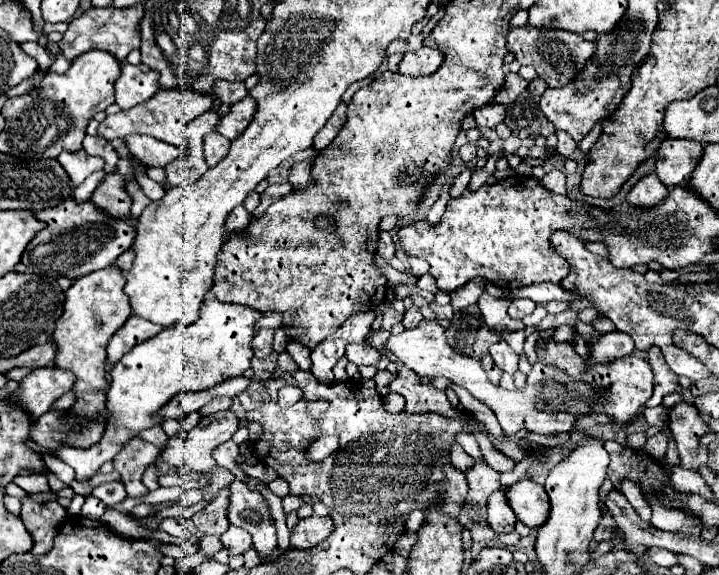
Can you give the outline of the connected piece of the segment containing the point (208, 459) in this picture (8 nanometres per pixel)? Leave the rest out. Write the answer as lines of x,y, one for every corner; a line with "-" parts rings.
230,408
220,411
209,416
203,416
200,423
184,434
184,438
168,438
166,446
160,452
160,460
164,462
164,466
168,466
170,470
176,468
186,468
186,470
194,470
194,472
206,472
210,468
214,468
214,458
212,452
226,440
230,440
230,436
236,432
236,428
240,427
240,421

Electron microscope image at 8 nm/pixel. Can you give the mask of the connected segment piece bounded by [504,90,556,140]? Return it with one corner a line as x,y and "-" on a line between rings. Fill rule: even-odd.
528,90
506,106
504,124
512,130
516,138
522,140
538,136
548,137
556,131
553,124
540,112
538,96
532,96

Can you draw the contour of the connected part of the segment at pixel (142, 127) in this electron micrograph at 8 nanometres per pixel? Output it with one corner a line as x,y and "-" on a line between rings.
172,88
168,92
160,90
150,100
146,100
146,102
142,102
142,104
130,108
130,110
120,110
114,116
106,116
106,120
100,122
98,136
106,138
106,140
114,140
114,138
126,138
126,136
132,136
132,134
148,134
156,140
174,144
174,146
184,150
184,128
194,118
208,112
210,106
212,106
212,100
208,100
208,96
200,96
196,92
178,90
178,88

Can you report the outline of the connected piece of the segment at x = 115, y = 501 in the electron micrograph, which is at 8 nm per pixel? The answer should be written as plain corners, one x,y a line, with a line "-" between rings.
120,482
100,484
98,488
92,490
91,494
100,498
100,500
104,500
104,504
108,504
108,506
118,506
126,498
126,490
124,490
124,486

